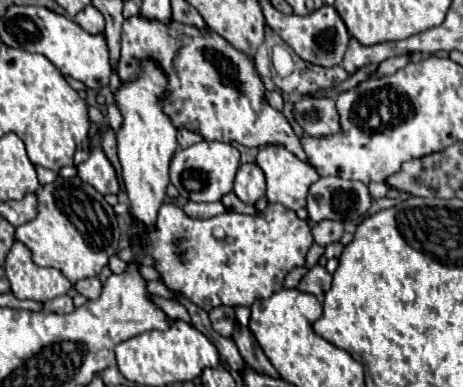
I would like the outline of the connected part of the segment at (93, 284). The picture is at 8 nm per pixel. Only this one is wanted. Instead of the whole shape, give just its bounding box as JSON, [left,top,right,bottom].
[72,277,102,299]

